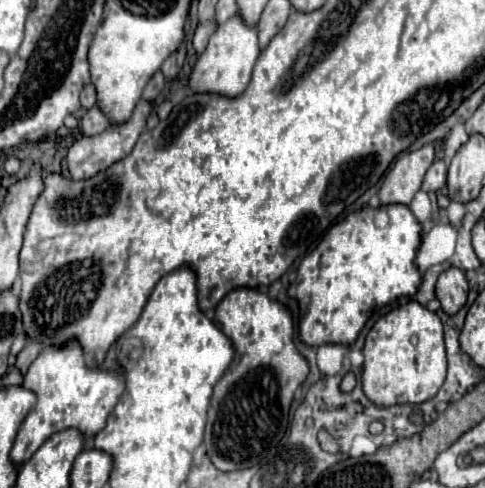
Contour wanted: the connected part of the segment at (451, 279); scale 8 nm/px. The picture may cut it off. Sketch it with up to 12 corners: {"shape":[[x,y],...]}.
{"shape":[[448,268],[436,282],[446,314],[456,314],[468,296],[466,274]]}

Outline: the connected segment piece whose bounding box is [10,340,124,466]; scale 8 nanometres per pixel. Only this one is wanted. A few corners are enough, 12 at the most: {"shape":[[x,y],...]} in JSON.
{"shape":[[80,344],[46,346],[22,386],[38,400],[10,460],[56,432],[94,438],[124,392],[118,370],[90,370]]}

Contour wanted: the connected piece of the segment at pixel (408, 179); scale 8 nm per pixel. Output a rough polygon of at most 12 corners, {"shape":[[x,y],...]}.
{"shape":[[434,146],[402,152],[378,192],[380,204],[410,204]]}

